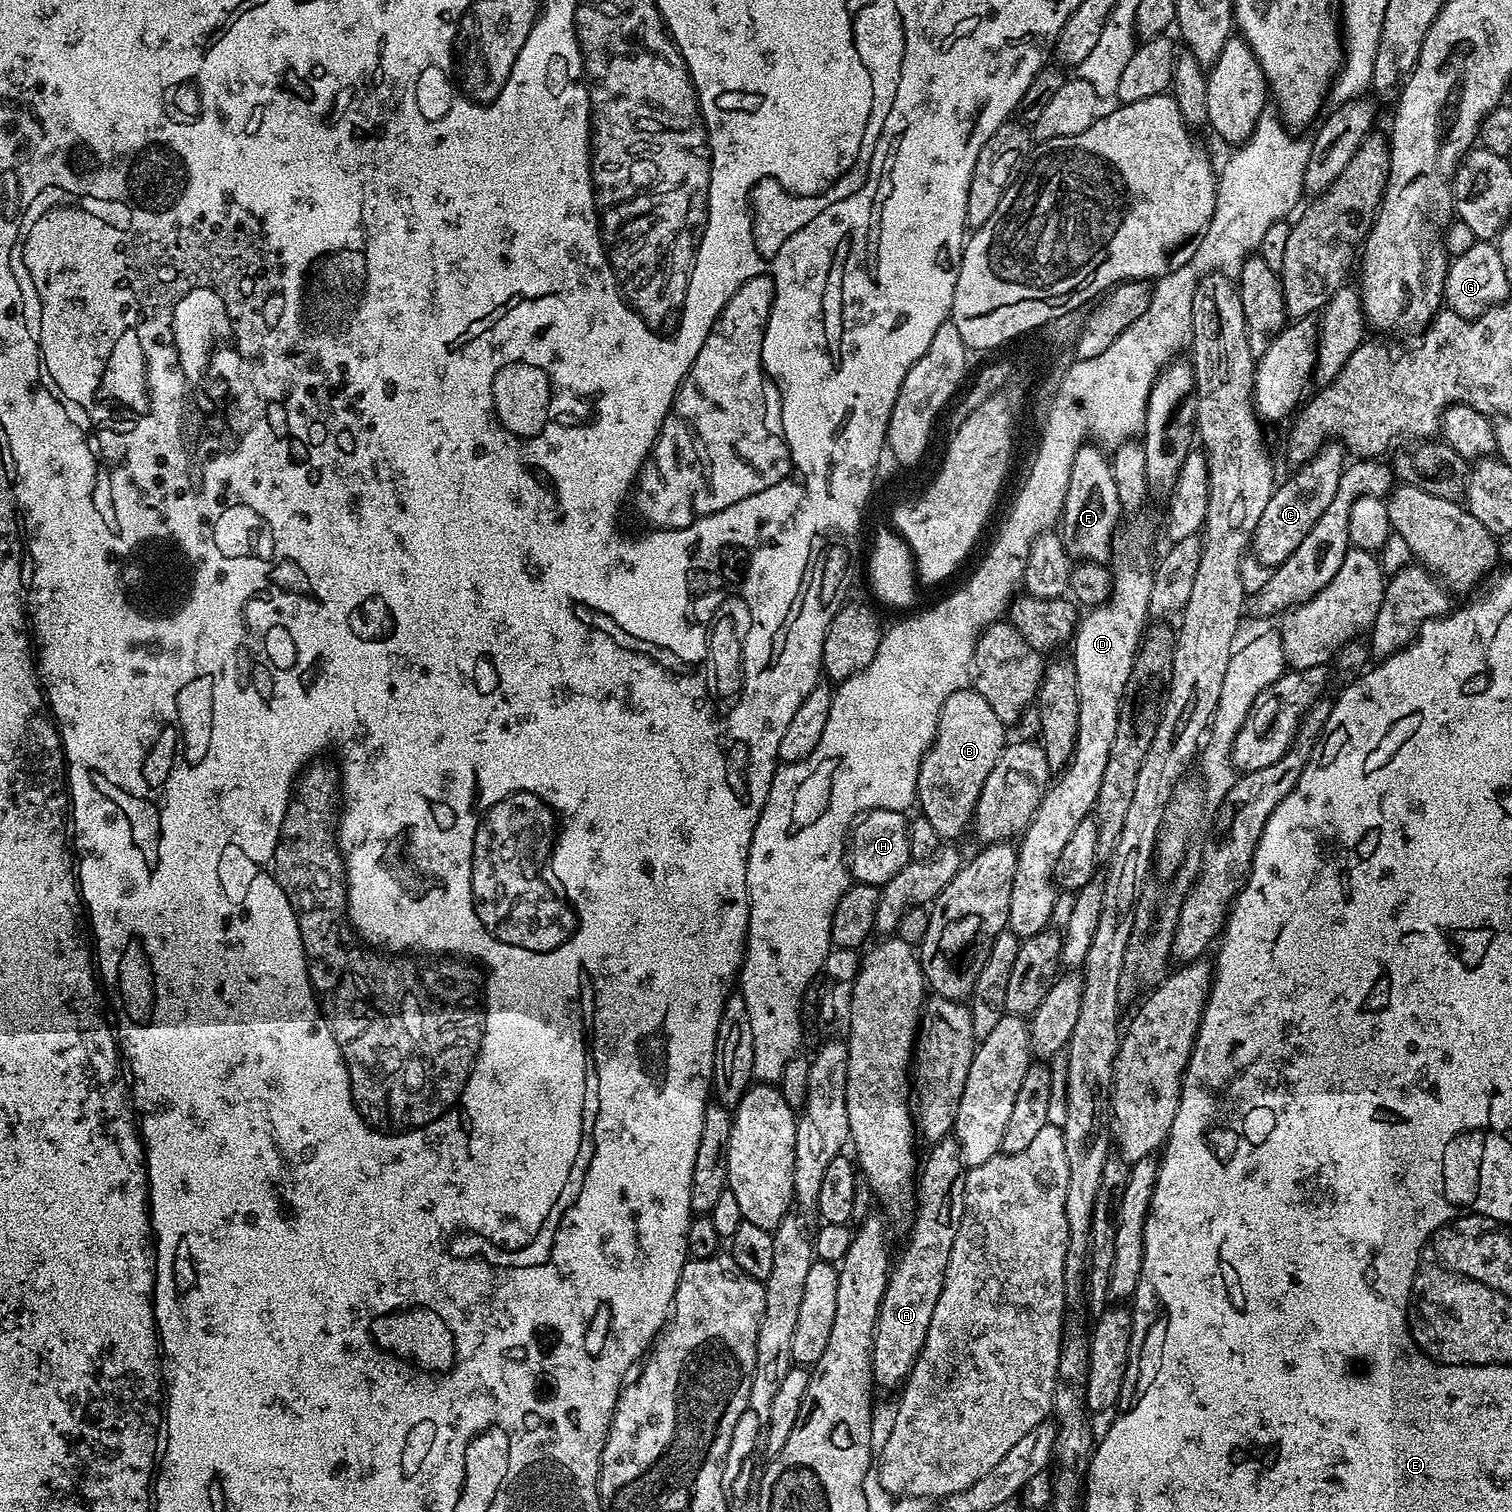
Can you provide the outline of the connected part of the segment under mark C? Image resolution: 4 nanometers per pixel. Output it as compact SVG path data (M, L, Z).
M1328 442L1320 451L1311 456L1304 464L1295 469L1296 472L1284 485L1277 487L1272 493L1270 502L1266 502L1266 510L1262 510L1262 518L1258 518L1258 526L1252 534L1251 551L1256 551L1256 560L1260 564L1275 566L1284 564L1294 550L1298 550L1302 538L1314 530L1314 522L1322 518L1326 506L1334 502L1334 494L1338 494L1338 482L1346 467L1346 452L1339 443Z

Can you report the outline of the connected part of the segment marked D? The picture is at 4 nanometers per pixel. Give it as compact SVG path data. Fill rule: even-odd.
M1132 534L1125 544L1117 543L1114 555L1110 561L1112 574L1112 593L1108 601L1097 608L1089 608L1079 617L1076 634L1070 641L1070 659L1076 667L1078 678L1078 734L1072 757L1068 764L1055 777L1054 783L1045 791L1041 804L1029 822L1023 835L1019 837L1016 850L1016 869L1014 870L1014 886L1010 890L1010 914L1008 915L1007 931L1026 941L1039 932L1045 931L1052 921L1052 911L1056 901L1057 885L1054 883L1054 873L1058 854L1062 854L1070 834L1078 827L1078 822L1089 819L1093 815L1098 798L1098 790L1102 786L1102 774L1106 770L1106 762L1110 758L1110 746L1114 743L1114 730L1118 730L1118 718L1122 705L1126 700L1128 679L1132 673L1132 664L1136 661L1136 651L1141 646L1142 637L1146 631L1146 617L1150 602L1150 586L1154 571L1153 557L1148 557L1144 548L1144 540L1140 534Z

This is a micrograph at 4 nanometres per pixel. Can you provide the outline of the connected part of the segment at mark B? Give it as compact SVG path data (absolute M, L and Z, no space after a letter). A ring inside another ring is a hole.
M969 686L950 694L946 702L942 702L942 710L938 714L938 730L936 738L928 748L928 753L920 760L918 770L918 786L916 787L916 798L919 811L927 818L930 825L940 836L941 841L952 842L966 828L973 823L976 803L979 795L982 794L983 783L993 770L994 764L998 762L1006 745L1006 725L1000 721L998 714L994 714L994 709L990 707L990 702L982 698L975 688Z

